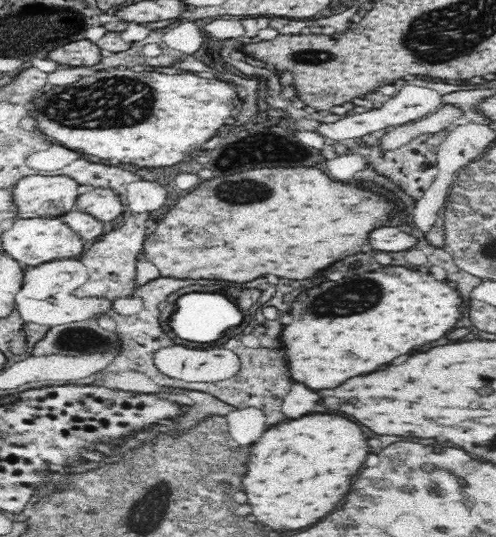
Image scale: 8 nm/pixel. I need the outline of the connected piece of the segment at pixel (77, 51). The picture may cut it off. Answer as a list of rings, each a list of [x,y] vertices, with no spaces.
[[[77,39],[50,50],[48,58],[56,63],[72,67],[90,67],[102,61],[100,48],[90,40]]]

